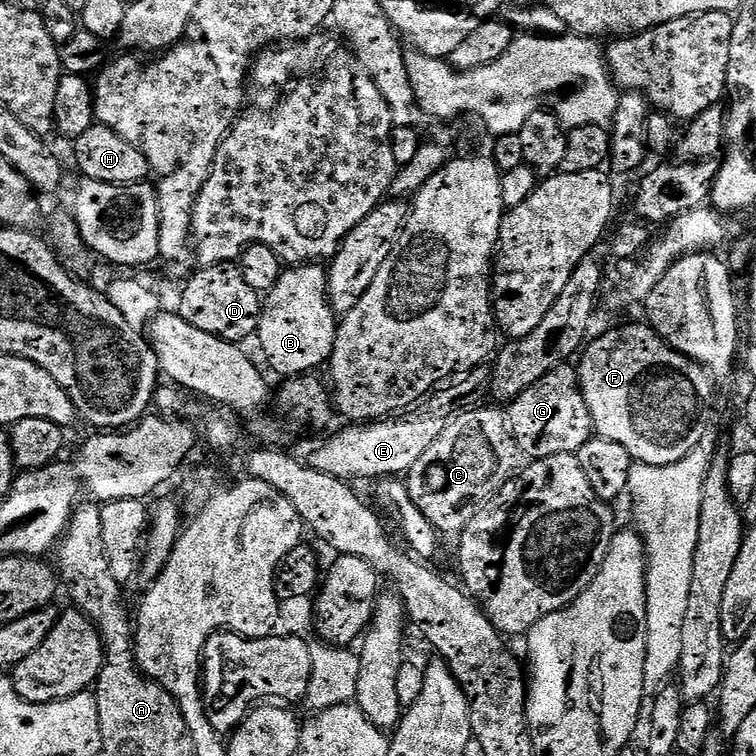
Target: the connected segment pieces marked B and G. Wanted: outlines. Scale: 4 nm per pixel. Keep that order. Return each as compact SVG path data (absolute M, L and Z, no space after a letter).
M316 262L301 264L281 271L274 290L263 297L258 341L280 378L303 376L331 361L337 327L338 314L328 301L327 271Z
M571 363L556 368L539 384L530 386L507 409L508 426L521 453L529 461L554 454L579 453L580 447L592 439L592 415L580 389L580 373Z

